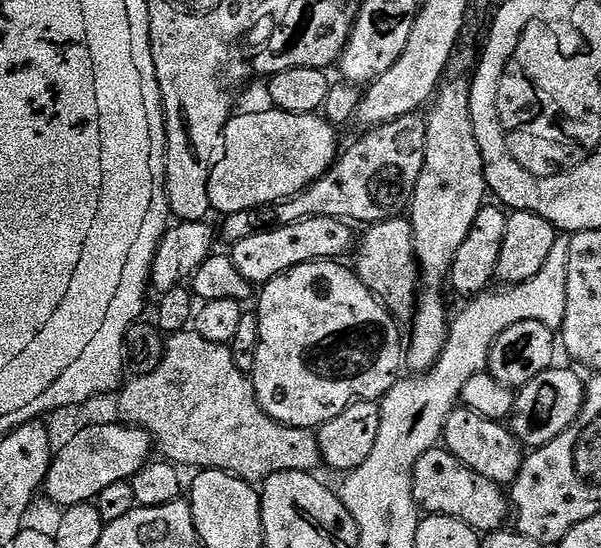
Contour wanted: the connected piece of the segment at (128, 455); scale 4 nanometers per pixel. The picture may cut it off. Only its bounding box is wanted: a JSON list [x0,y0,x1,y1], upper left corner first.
[42,422,154,509]

